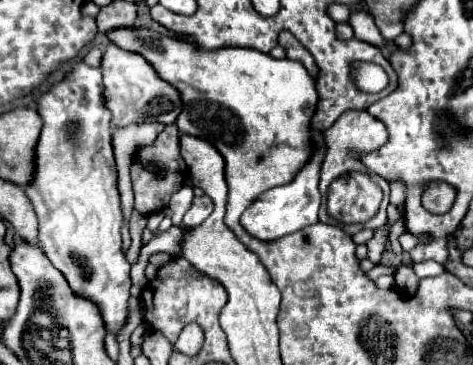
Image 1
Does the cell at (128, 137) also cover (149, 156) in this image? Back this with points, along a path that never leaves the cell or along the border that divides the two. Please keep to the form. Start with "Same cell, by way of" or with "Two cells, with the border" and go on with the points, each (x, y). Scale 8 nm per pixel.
Two cells, with the border (134, 209), (135, 195), (130, 173), (131, 164), (134, 164), (135, 156), (140, 149), (154, 144), (154, 141), (164, 130), (165, 126)

